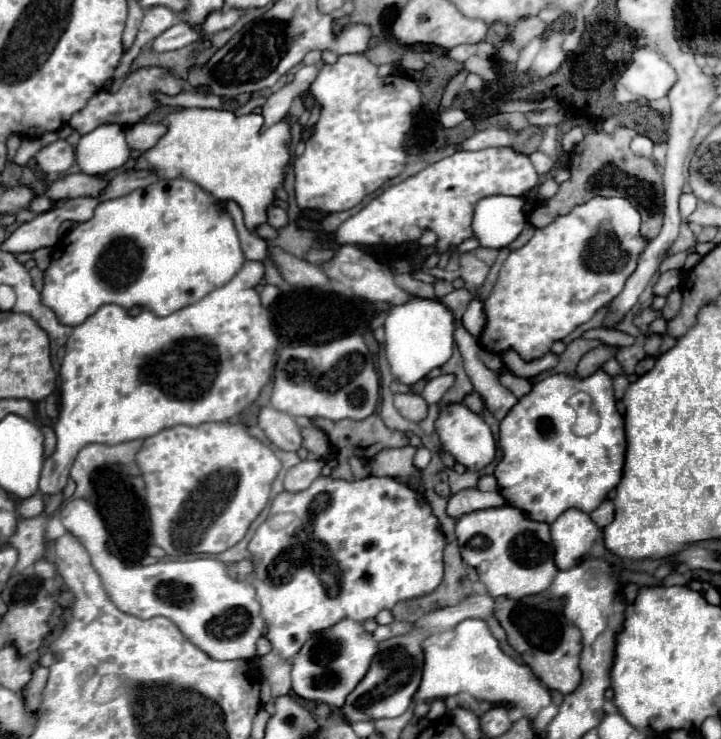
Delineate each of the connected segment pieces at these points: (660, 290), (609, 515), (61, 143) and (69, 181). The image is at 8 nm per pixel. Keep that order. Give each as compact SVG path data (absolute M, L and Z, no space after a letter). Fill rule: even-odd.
M667 270L659 276L657 284L653 286L653 294L655 296L667 296L677 286L679 286L679 270Z
M605 500L597 510L591 512L591 518L593 518L593 522L599 528L605 528L607 524L611 524L613 522L613 516L615 516L615 508L613 508L613 502L611 500Z
M57 140L57 142L41 148L35 154L35 160L37 160L37 166L41 172L45 172L49 176L57 176L71 168L71 164L75 162L75 152L67 140Z
M69 174L61 180L55 180L49 184L49 188L43 192L51 200L67 200L67 198L81 198L91 196L97 198L103 188L109 182L99 176L87 176L87 174Z

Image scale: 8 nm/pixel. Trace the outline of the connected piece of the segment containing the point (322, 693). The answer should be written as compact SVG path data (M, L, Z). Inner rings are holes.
M343 618L329 630L323 630L321 634L309 638L309 642L305 642L305 646L295 654L291 668L293 692L303 700L323 702L339 708L343 706L347 694L367 674L375 652L377 652L375 638L369 632L365 632L365 628L359 622Z

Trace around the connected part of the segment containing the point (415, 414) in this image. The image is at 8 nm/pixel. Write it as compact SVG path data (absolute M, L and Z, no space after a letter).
M395 394L393 404L407 420L421 422L427 416L427 402L417 394Z

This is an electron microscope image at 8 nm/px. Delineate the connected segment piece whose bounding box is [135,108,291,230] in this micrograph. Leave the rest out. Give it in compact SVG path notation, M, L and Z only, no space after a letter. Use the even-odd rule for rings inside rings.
M183 108L171 112L163 124L169 126L169 132L155 148L137 158L137 170L155 170L159 178L189 178L219 202L235 200L243 210L249 230L267 222L265 210L273 204L275 190L281 186L291 160L289 118L259 132L263 124L261 114L235 116L227 110Z

